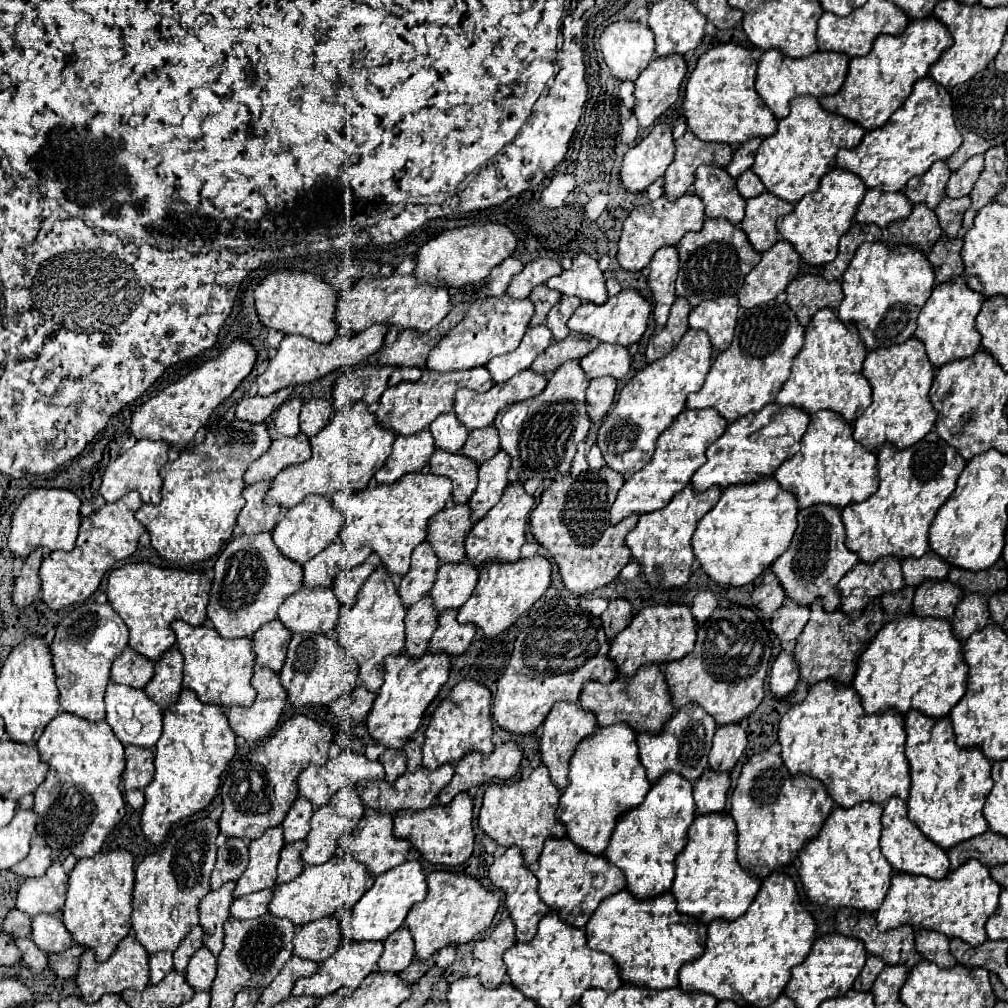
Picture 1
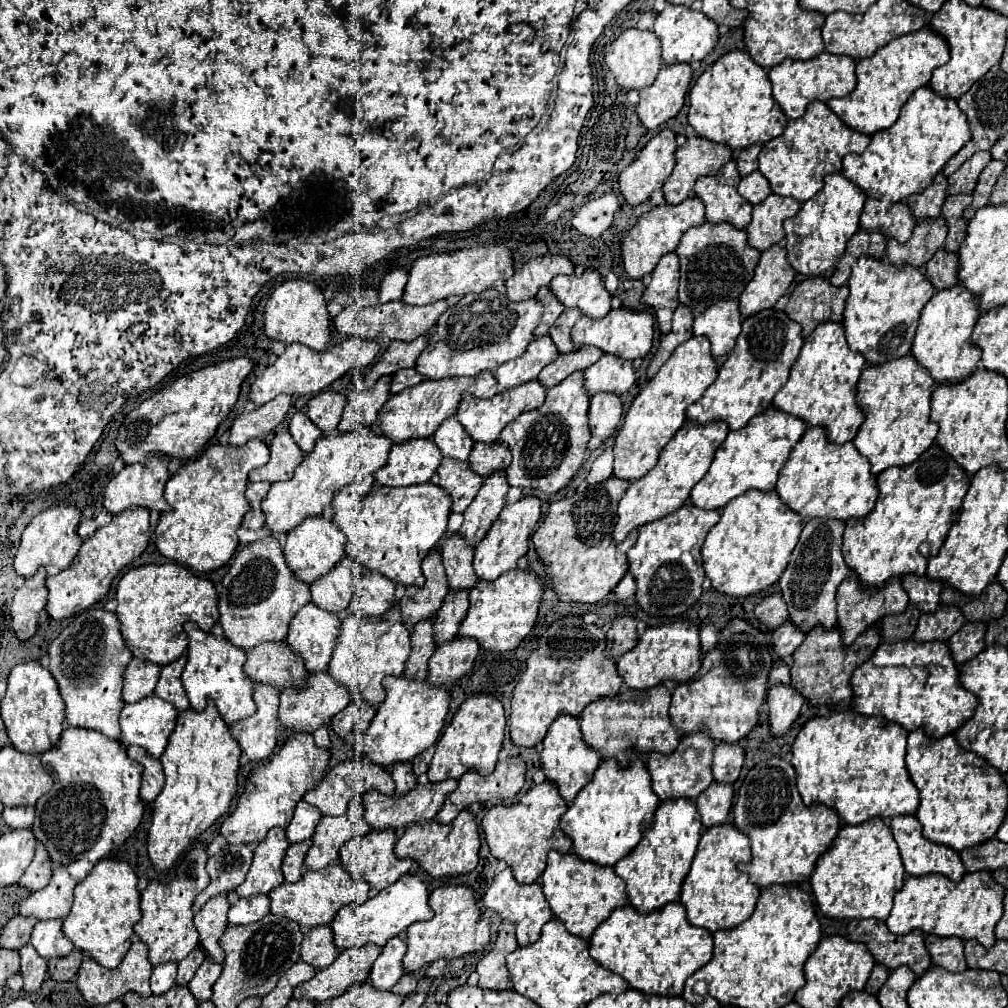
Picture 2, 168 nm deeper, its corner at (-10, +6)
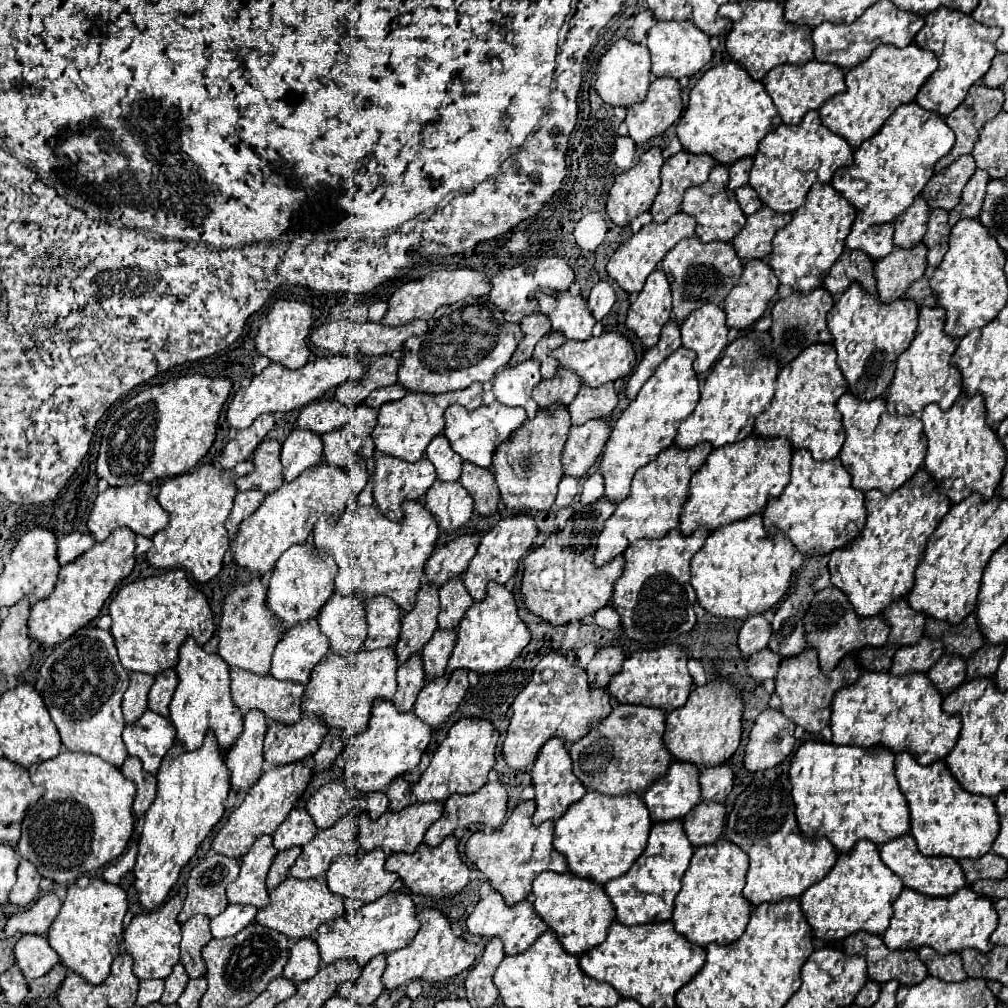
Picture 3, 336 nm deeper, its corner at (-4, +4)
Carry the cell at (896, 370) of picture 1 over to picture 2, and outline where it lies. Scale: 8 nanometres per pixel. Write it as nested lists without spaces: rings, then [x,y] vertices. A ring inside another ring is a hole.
[[[913,356],[863,370],[857,384],[857,406],[863,410],[865,420],[853,444],[871,462],[871,472],[875,476],[891,466],[909,466],[933,444],[937,436],[937,424],[929,422],[929,400],[933,390],[935,382]]]

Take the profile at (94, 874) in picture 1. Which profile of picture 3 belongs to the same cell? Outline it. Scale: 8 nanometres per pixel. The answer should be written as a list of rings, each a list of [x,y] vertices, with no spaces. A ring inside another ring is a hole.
[[[93,878],[87,888],[71,884],[61,912],[53,920],[47,940],[59,954],[61,962],[85,976],[87,982],[101,984],[111,974],[111,964],[119,956],[119,942],[123,934],[123,918],[127,914],[127,892],[119,884],[111,884],[103,878]]]

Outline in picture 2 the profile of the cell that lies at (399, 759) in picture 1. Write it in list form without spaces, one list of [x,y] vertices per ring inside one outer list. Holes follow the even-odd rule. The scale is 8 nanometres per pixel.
[[[403,762],[403,764],[395,764],[391,768],[391,776],[395,780],[395,794],[407,794],[411,792],[411,788],[417,786],[417,778],[411,770],[411,764],[409,762]]]

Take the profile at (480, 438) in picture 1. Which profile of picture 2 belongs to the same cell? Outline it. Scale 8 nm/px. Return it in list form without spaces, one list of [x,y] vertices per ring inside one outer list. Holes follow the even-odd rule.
[[[501,442],[495,444],[475,444],[469,456],[469,466],[475,474],[487,478],[493,472],[507,470],[511,464],[511,452]]]

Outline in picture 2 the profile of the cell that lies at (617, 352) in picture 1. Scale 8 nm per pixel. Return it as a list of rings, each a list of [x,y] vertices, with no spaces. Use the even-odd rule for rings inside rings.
[[[603,354],[593,366],[589,366],[583,372],[583,376],[585,376],[583,388],[589,396],[599,392],[623,396],[635,382],[635,372],[631,368],[631,362],[613,358],[611,354]]]

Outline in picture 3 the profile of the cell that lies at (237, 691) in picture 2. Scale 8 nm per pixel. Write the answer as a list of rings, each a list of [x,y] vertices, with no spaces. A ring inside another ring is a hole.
[[[187,638],[179,650],[179,664],[175,666],[179,686],[171,700],[171,722],[177,730],[177,740],[187,750],[195,750],[203,744],[205,732],[211,728],[221,748],[229,748],[243,732],[243,712],[237,710],[231,698],[229,664],[219,654],[207,654],[193,638]]]

